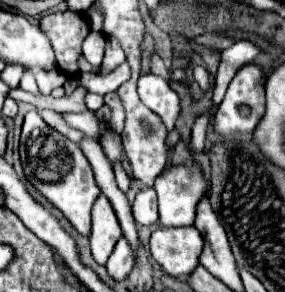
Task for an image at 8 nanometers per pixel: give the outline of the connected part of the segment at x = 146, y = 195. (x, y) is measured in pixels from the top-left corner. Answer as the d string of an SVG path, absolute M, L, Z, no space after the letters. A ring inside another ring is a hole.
M145 188L135 196L133 202L133 216L137 224L155 224L157 222L157 194L153 188Z

